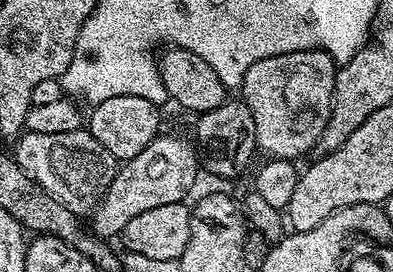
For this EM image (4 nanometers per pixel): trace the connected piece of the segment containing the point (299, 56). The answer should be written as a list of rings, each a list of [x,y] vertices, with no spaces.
[[[322,49],[291,51],[287,55],[271,55],[247,67],[247,75],[243,75],[243,83],[239,87],[239,97],[247,107],[251,107],[251,115],[255,118],[257,148],[262,154],[266,153],[264,155],[266,158],[293,161],[303,156],[308,149],[312,150],[316,146],[317,140],[323,133],[323,127],[327,125],[327,119],[331,115],[338,68],[338,62]]]

